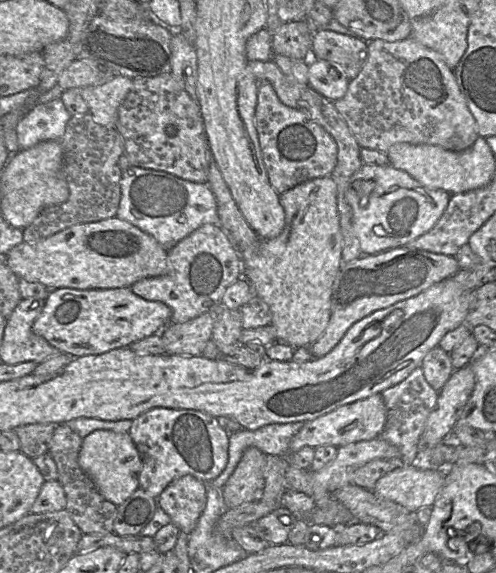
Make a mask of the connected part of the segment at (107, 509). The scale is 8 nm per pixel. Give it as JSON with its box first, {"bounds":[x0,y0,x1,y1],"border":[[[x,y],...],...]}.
{"bounds":[48,425,117,534],"border":[[[55,425],[48,453],[53,458],[58,471],[57,481],[62,485],[66,496],[67,510],[83,534],[113,533],[113,523],[117,506],[106,500],[96,489],[91,479],[83,472],[78,463],[82,438],[67,425]]]}

